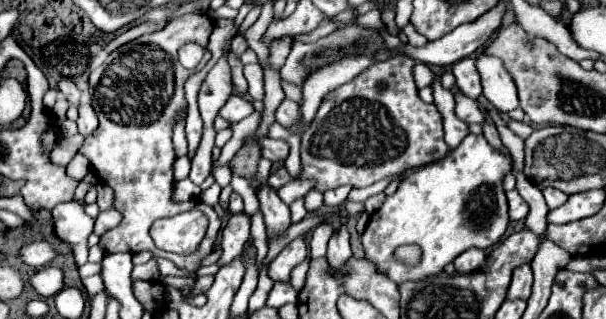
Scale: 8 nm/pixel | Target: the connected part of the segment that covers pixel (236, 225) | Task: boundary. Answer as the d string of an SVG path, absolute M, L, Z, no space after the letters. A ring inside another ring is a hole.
M245 211L229 217L227 225L221 231L221 235L223 235L221 249L223 249L223 253L221 253L221 259L217 261L219 265L225 265L225 263L233 261L237 255L241 255L243 245L251 237L249 227L251 227L251 215L247 215Z

